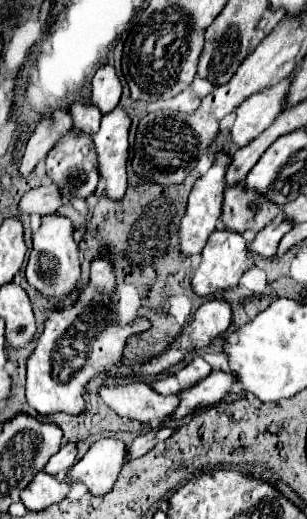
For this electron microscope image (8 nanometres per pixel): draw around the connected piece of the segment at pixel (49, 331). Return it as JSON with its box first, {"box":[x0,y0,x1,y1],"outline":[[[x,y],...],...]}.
{"box":[26,256,148,414],"outline":[[[106,256],[92,262],[90,284],[80,294],[80,300],[64,310],[56,310],[46,320],[44,334],[36,342],[36,350],[28,358],[26,400],[40,414],[72,414],[84,412],[84,388],[98,374],[112,374],[118,370],[124,344],[128,336],[148,330],[148,320],[134,320],[128,326],[114,322],[114,272]]]}

